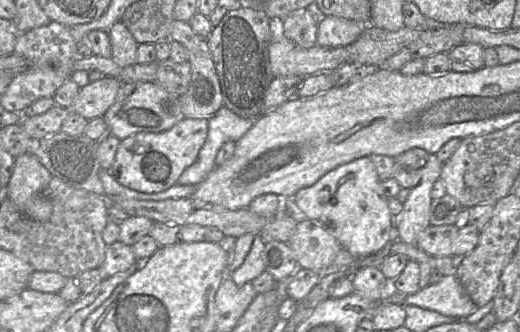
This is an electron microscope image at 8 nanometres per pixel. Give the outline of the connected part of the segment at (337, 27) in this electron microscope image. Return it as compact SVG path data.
M323 16L319 20L317 45L324 48L346 47L368 27L367 23L336 16Z

